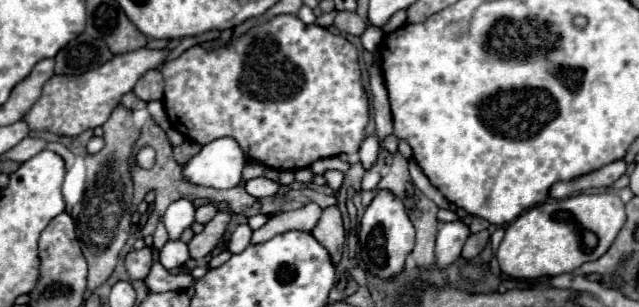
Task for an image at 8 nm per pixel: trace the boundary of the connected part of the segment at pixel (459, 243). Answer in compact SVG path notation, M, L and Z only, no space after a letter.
M464 222L442 224L442 228L438 230L438 236L436 236L436 250L434 250L436 266L448 268L450 264L454 264L460 258L460 250L468 236L470 236L470 232Z

